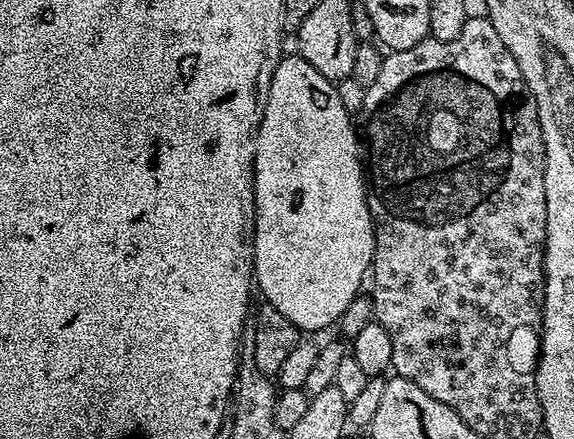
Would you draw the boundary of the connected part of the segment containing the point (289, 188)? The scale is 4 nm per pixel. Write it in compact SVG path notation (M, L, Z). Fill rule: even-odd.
M292 54L292 56L285 55L278 62L278 66L274 70L274 78L270 82L270 90L268 97L264 103L264 113L260 119L260 129L256 135L256 157L254 158L254 166L252 167L252 181L254 182L254 194L256 195L256 233L252 239L252 266L254 269L254 284L264 295L263 299L270 306L274 306L274 310L278 310L278 314L282 314L286 318L290 318L290 322L295 328L300 329L301 333L312 334L308 332L320 332L323 328L328 328L339 321L340 316L350 306L350 302L354 302L354 298L361 295L362 288L360 283L365 283L366 277L369 275L372 266L372 255L376 249L376 227L372 224L372 215L368 209L368 193L366 191L366 168L362 163L362 145L358 139L358 128L354 123L353 117L346 110L346 106L342 106L342 98L338 98L336 93L336 84L333 81L327 80L322 74L318 74L318 70L314 70L314 66L310 66L310 62L306 62L299 54Z

